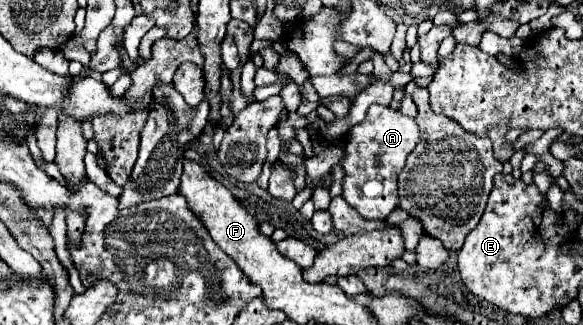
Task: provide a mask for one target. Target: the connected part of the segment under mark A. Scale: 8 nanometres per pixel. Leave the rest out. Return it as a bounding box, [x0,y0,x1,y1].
[340,104,420,220]

